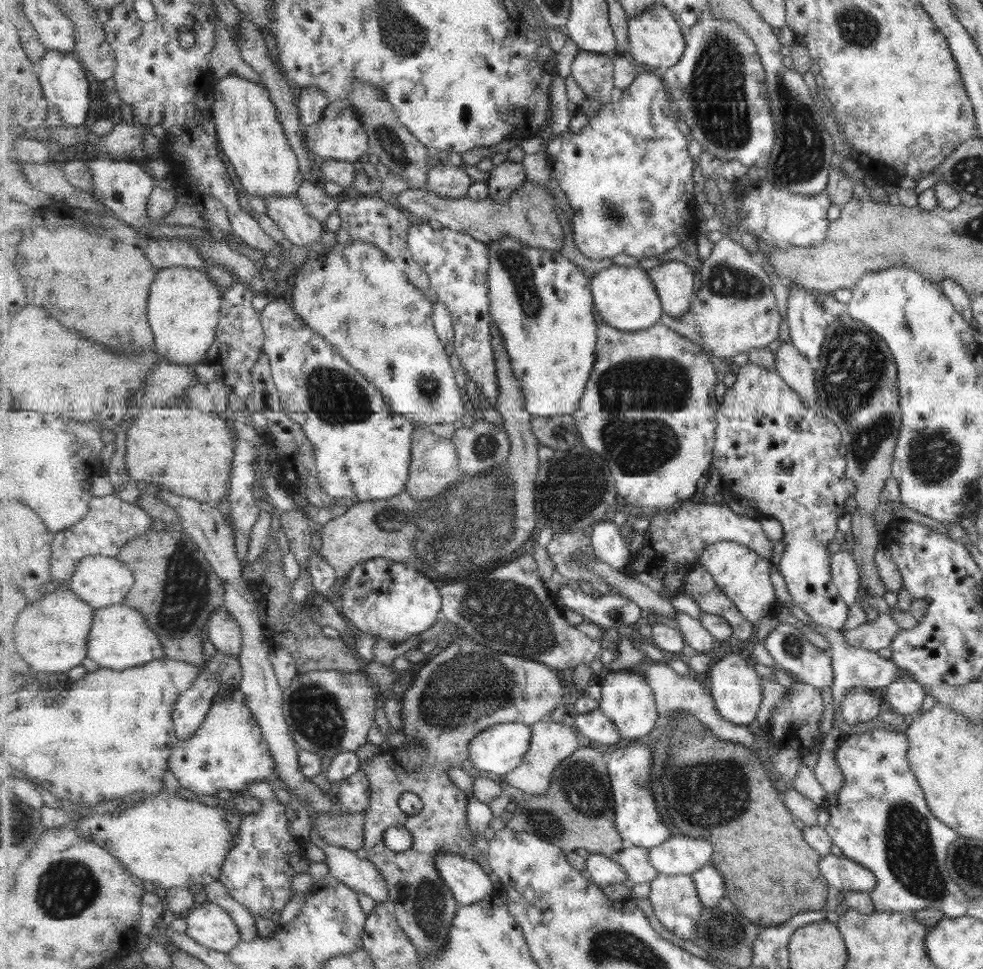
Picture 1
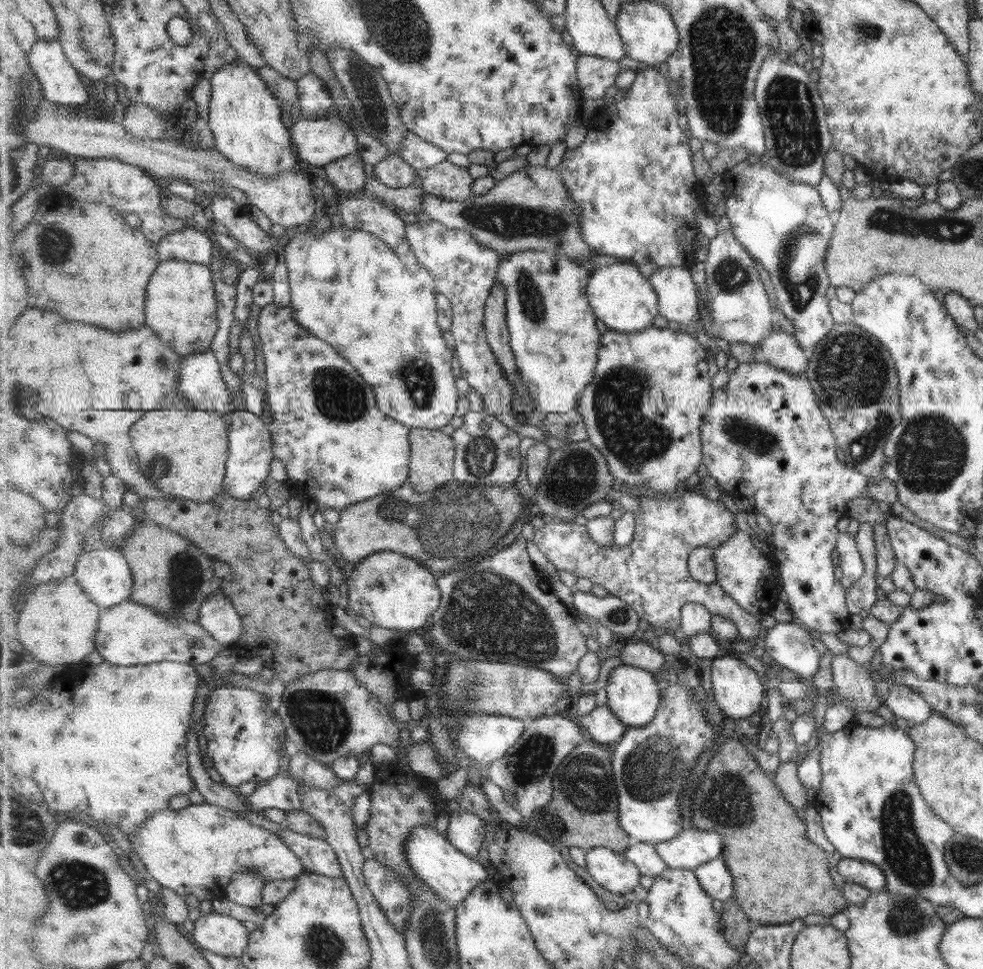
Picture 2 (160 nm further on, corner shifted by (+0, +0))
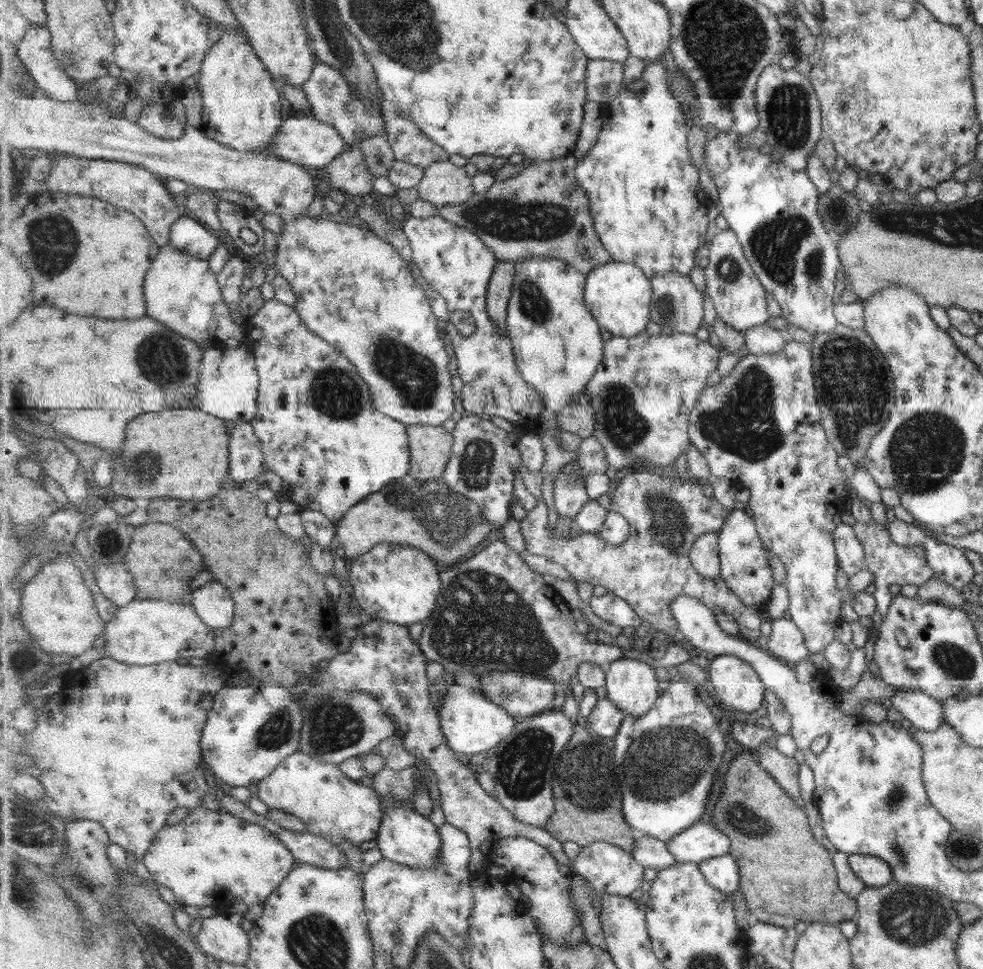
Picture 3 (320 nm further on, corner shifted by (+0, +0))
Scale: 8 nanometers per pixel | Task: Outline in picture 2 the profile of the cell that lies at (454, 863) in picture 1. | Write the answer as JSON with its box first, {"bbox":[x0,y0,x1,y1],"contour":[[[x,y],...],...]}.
{"bbox":[406,827,487,906],"contour":[[[415,827],[406,842],[406,856],[417,877],[423,879],[441,898],[456,906],[480,883],[487,880],[487,870],[477,860],[461,852],[433,827]]]}

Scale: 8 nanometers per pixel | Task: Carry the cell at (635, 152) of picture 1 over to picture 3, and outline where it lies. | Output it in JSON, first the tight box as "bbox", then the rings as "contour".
{"bbox":[576,62,714,279],"contour":[[[649,62],[642,78],[648,82],[645,90],[636,93],[625,89],[617,100],[609,105],[613,128],[607,115],[607,128],[601,128],[599,141],[578,160],[576,177],[590,196],[595,228],[613,261],[635,264],[649,279],[663,277],[669,273],[680,273],[689,277],[691,270],[696,266],[697,250],[707,246],[707,220],[714,206],[701,190],[698,167],[689,156],[688,119],[668,85],[665,64]]]}

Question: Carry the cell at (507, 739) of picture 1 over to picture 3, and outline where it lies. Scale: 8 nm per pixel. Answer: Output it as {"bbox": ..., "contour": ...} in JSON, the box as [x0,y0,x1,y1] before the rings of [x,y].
{"bbox":[439,683,519,758],"contour":[[[450,683],[444,691],[444,702],[439,713],[448,746],[463,758],[479,753],[490,754],[491,749],[497,748],[519,726],[519,718],[486,697],[479,687],[468,689]]]}

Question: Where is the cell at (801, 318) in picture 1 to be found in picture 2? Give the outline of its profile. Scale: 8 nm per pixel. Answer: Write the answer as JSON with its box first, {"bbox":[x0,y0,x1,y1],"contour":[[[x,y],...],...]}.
{"bbox":[721,161,834,348],"contour":[[[743,161],[724,172],[721,177],[725,186],[723,203],[726,206],[725,213],[730,221],[732,233],[749,255],[757,259],[769,274],[780,313],[791,321],[793,338],[801,348],[814,347],[833,327],[825,298],[829,278],[823,268],[823,257],[832,240],[831,230],[834,228],[831,226],[831,220],[827,218],[827,210],[823,208],[817,190],[807,183],[792,181],[778,173],[768,163],[748,164]]]}

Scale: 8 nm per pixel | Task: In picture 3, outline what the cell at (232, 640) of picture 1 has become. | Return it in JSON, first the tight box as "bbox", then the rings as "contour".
{"bbox":[190,580,236,629],"contour":[[[217,580],[208,581],[190,594],[197,614],[212,629],[228,629],[234,623],[236,602],[227,586]]]}

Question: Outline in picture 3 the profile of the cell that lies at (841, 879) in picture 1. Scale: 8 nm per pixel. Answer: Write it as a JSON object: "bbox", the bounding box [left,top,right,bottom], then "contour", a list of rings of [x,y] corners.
{"bbox":[847,854,892,887],"contour":[[[850,854],[847,866],[865,887],[880,887],[888,884],[892,878],[889,866],[879,859],[868,854]]]}

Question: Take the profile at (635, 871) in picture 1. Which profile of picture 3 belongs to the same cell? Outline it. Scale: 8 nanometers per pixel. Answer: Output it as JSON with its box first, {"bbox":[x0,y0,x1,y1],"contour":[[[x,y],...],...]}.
{"bbox":[632,829,678,872],"contour":[[[639,829],[634,831],[634,837],[636,845],[632,855],[645,869],[659,872],[678,864],[665,841],[642,833]]]}

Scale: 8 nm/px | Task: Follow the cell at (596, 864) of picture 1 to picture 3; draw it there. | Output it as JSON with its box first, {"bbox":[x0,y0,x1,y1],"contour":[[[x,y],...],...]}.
{"bbox":[570,841,645,897],"contour":[[[605,841],[582,846],[580,853],[571,859],[570,865],[574,868],[573,873],[584,877],[597,894],[629,897],[645,882],[645,868],[635,860],[632,853]]]}

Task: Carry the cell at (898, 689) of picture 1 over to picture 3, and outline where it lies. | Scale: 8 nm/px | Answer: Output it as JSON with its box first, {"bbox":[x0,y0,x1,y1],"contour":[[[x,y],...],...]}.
{"bbox":[890,691,944,731],"contour":[[[915,691],[894,692],[890,698],[893,708],[911,722],[911,729],[933,731],[944,722],[942,706],[938,700]]]}

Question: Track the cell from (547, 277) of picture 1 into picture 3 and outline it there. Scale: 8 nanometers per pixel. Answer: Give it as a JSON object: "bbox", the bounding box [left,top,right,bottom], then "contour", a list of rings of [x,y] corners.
{"bbox":[507,257,606,413],"contour":[[[542,257],[515,262],[515,266],[516,276],[514,290],[512,291],[510,305],[508,306],[507,325],[509,328],[509,337],[512,340],[514,353],[517,356],[518,367],[522,370],[525,382],[531,384],[531,386],[540,392],[543,402],[546,402],[547,408],[558,413],[563,409],[567,409],[571,403],[575,402],[575,400],[586,391],[586,387],[591,383],[591,380],[593,380],[599,365],[602,364],[604,359],[604,346],[606,343],[606,341],[603,340],[603,336],[601,336],[601,331],[603,329],[599,327],[599,324],[595,321],[594,315],[591,313],[590,307],[586,305],[586,275],[577,270],[575,266],[557,258],[543,259]]]}

